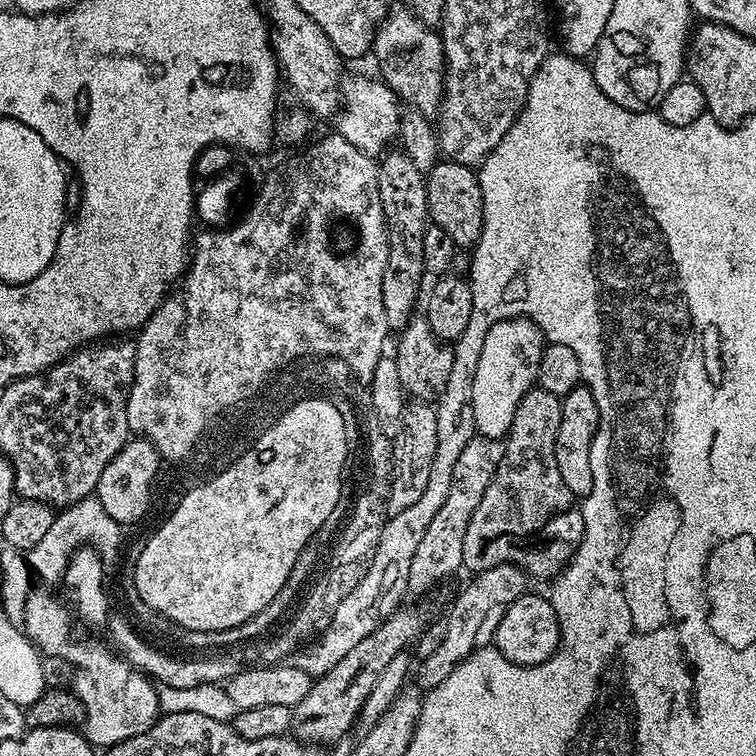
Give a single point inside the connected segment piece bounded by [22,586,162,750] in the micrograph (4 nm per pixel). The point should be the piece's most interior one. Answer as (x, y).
(119, 701)

